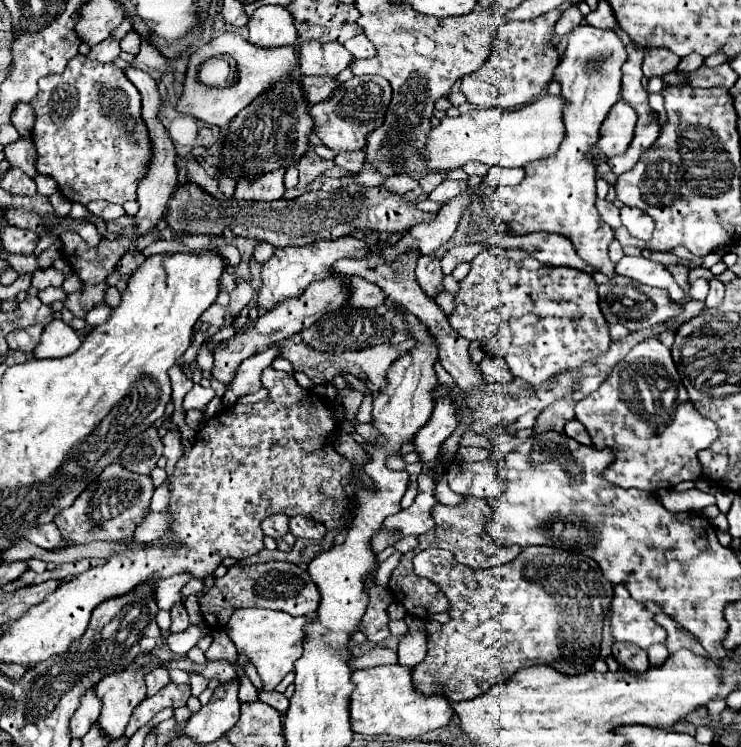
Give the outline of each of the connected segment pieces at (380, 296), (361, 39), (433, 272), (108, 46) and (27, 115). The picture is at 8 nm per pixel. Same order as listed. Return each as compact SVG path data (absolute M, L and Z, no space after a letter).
M348 277L348 285L350 285L350 305L356 308L378 307L386 301L384 291L376 285L370 283L362 277Z
M356 35L350 41L344 43L344 47L354 55L354 59L368 59L376 55L374 45L370 43L370 39L366 35Z
M420 255L418 257L418 267L416 267L416 279L420 283L420 287L424 289L424 293L430 299L436 299L442 291L442 269L440 269L440 259L434 255Z
M108 37L104 43L92 47L88 53L88 57L104 61L104 63L114 61L118 55L120 55L120 39L116 39L116 37Z
M20 103L16 105L14 113L12 113L12 125L16 127L16 131L24 137L30 137L32 127L34 127L34 111L30 103Z

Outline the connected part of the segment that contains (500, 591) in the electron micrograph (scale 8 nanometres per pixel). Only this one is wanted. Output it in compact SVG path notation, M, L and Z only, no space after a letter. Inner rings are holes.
M432 547L414 557L414 571L434 581L450 603L450 621L442 625L440 633L428 635L426 659L412 669L414 689L422 695L442 693L448 701L466 701L528 665L550 665L560 659L562 673L578 675L600 657L602 621L610 609L614 587L602 577L596 561L582 553L526 547L506 565L474 571L460 565L450 551ZM538 585L544 585L552 595ZM560 609L568 613L568 621L564 621L564 659L556 641L562 623Z

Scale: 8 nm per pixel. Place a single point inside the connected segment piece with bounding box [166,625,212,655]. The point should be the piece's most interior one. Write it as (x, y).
(181, 643)

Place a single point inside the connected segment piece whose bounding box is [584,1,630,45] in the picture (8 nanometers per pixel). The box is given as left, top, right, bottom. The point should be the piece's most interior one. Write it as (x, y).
(603, 17)

